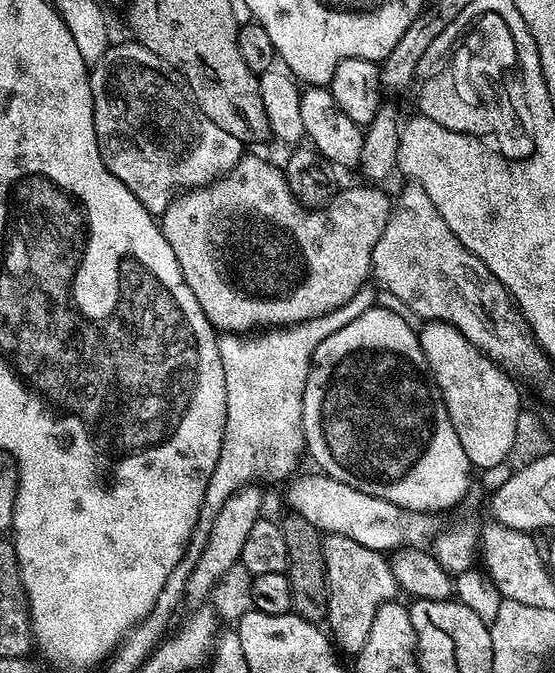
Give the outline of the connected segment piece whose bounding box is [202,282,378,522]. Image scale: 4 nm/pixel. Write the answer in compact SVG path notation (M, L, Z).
M366 283L358 290L358 294L354 294L354 298L350 298L350 302L338 306L338 310L330 310L318 318L307 320L306 323L289 327L287 330L270 330L265 334L255 335L253 338L243 338L238 334L224 334L219 337L222 374L226 378L226 414L228 417L224 427L222 450L218 454L218 466L214 466L214 474L206 486L206 494L204 495L202 516L205 521L211 522L215 519L216 515L222 510L222 506L226 506L226 500L233 496L235 492L241 492L242 489L249 486L276 484L279 480L284 479L284 481L287 481L297 471L295 468L300 464L300 455L303 457L306 452L304 447L304 428L302 427L302 398L306 390L306 378L308 377L309 370L312 368L312 355L318 350L318 346L322 346L322 342L326 342L326 338L330 338L330 334L336 333L337 330L342 330L342 326L346 326L349 322L354 322L354 318L358 318L358 314L366 314L366 310L370 310L377 303L376 292L378 293L378 288L375 283Z

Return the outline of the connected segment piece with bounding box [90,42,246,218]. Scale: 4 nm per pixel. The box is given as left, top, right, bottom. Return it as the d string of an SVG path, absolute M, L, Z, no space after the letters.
M113 43L98 63L91 65L90 75L94 130L102 162L106 170L110 170L110 174L114 174L114 178L118 178L118 182L122 182L122 186L126 186L126 190L130 190L130 194L134 194L134 198L142 202L144 211L151 216L163 217L177 190L208 184L217 176L228 172L245 155L244 141L234 138L234 134L226 134L222 126L210 122L210 118L206 118L206 114L202 114L202 110L196 105L196 99L183 76L169 64L162 62L158 54L146 50L141 44Z

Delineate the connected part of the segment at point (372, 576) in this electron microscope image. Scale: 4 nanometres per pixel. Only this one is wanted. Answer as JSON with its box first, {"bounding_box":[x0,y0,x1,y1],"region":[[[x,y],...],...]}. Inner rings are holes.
{"bounding_box":[323,534,397,654],"region":[[[328,534],[323,537],[323,542],[328,579],[326,628],[341,653],[355,654],[366,646],[366,637],[370,634],[370,626],[374,626],[378,606],[397,599],[397,583],[385,553],[370,550],[370,546],[362,546],[362,542],[354,542],[354,538],[345,536]]]}

